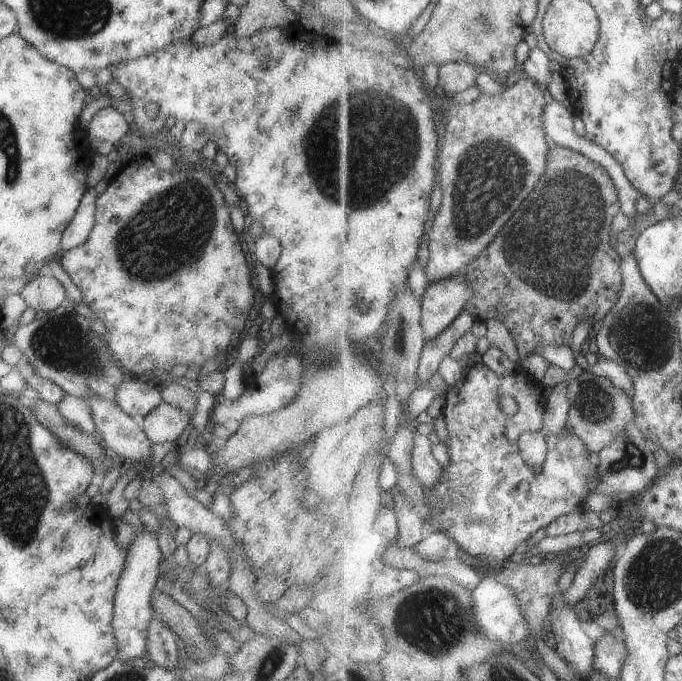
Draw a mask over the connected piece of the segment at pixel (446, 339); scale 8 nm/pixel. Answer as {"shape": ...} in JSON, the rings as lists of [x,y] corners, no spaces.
{"shape":[[[465,310],[438,338],[427,340],[419,368],[419,379],[425,381],[426,386],[438,372],[442,360],[456,348],[458,340],[474,326],[475,320],[475,316]]]}

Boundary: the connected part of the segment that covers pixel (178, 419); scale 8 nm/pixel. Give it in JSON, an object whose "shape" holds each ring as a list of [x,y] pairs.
{"shape":[[[162,401],[141,419],[143,430],[153,444],[175,442],[190,424],[192,416],[182,408]]]}

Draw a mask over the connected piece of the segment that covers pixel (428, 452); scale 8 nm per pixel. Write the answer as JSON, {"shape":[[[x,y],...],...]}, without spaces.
{"shape":[[[418,434],[416,438],[418,438],[414,450],[416,474],[426,484],[426,488],[434,488],[440,484],[445,466],[434,456],[434,443],[430,441],[428,435]]]}

